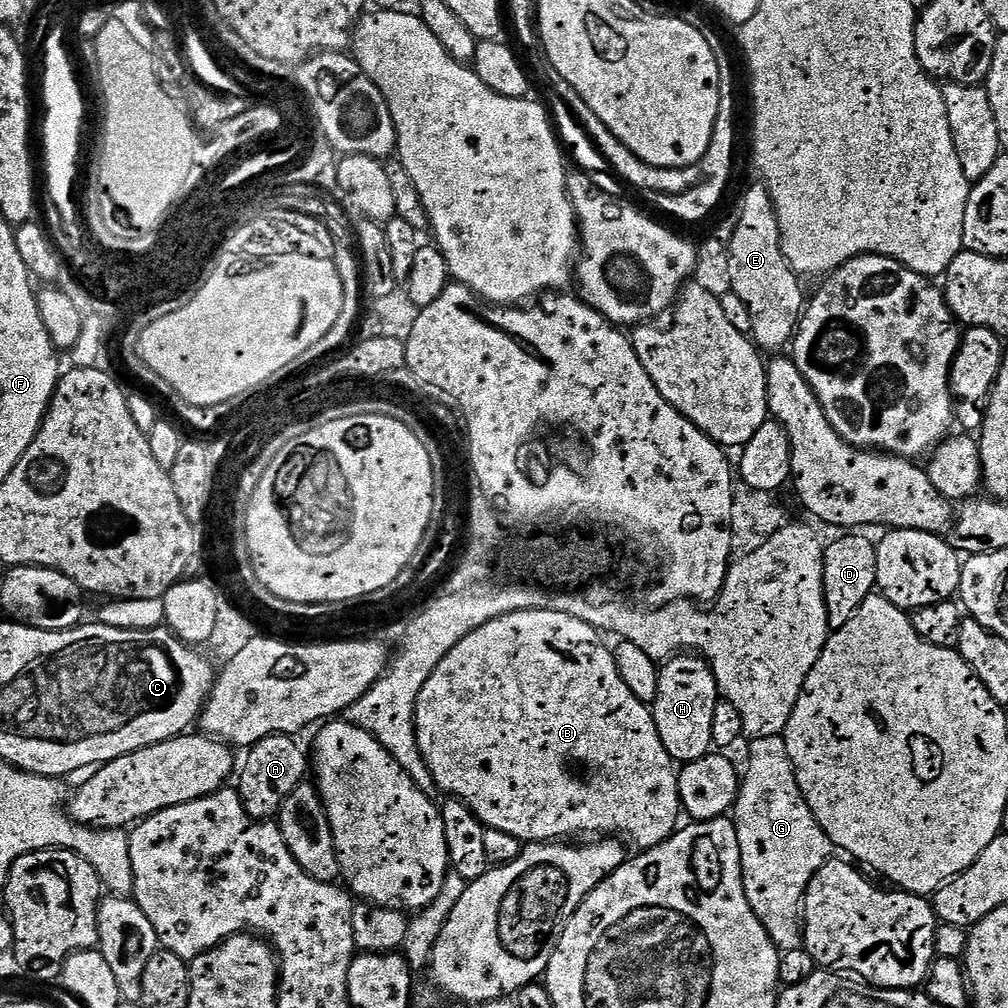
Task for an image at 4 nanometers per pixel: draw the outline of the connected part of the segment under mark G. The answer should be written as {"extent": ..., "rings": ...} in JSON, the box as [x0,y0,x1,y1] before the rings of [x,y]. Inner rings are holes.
{"extent":[734,735,834,953],"rings":[[[783,735],[758,736],[749,744],[752,745],[748,748],[748,769],[743,769],[740,794],[734,805],[734,823],[742,858],[742,878],[746,898],[754,914],[760,919],[762,926],[768,931],[768,937],[775,942],[781,953],[786,953],[801,947],[804,893],[808,890],[808,883],[820,871],[820,867],[829,863],[834,845],[828,835],[820,829],[815,814],[804,801]]]}

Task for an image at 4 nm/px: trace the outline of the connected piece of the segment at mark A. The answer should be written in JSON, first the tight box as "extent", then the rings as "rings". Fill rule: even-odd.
{"extent":[238,735,304,822],"rings":[[[273,735],[253,744],[247,753],[248,761],[240,772],[238,791],[246,814],[257,822],[268,822],[279,817],[284,803],[293,795],[304,772],[304,760],[296,749],[291,735]]]}

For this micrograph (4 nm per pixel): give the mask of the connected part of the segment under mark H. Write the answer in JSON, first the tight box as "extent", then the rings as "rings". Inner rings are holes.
{"extent":[650,654,718,765],"rings":[[[676,654],[659,665],[658,698],[650,705],[658,726],[662,746],[681,765],[701,760],[713,751],[712,727],[718,703],[716,679],[712,666],[696,654]]]}

